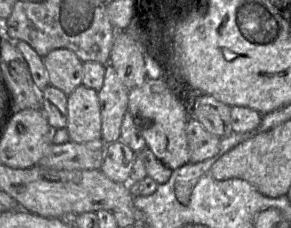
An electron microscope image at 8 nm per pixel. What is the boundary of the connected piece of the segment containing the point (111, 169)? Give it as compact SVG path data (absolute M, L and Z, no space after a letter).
M115 141L105 146L105 157L99 170L117 183L129 184L134 159L135 152L131 148L122 141Z

